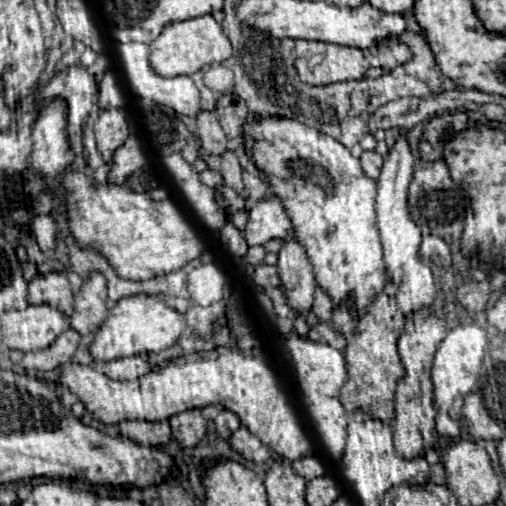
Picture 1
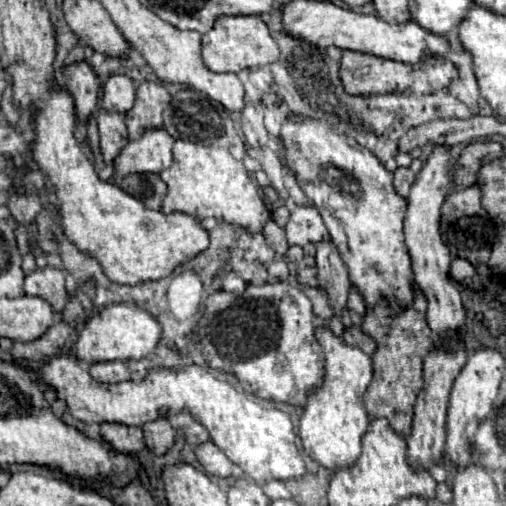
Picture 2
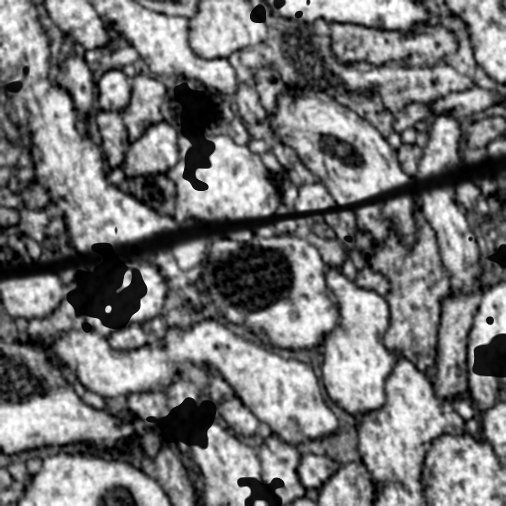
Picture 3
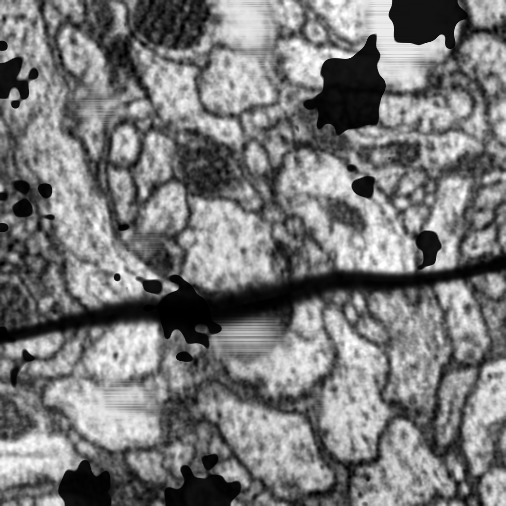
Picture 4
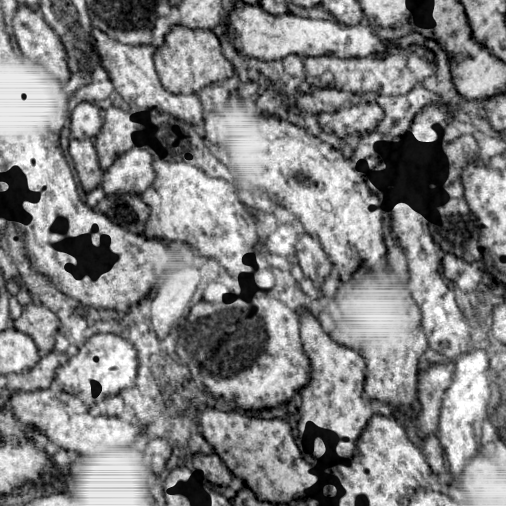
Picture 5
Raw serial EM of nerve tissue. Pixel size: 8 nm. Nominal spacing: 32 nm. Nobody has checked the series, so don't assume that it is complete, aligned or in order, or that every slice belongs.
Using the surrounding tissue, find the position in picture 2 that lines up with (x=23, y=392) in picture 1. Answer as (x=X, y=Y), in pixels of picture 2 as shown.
(x=11, y=381)

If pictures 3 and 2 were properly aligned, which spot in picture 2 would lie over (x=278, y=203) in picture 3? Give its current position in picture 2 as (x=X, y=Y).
(x=270, y=221)

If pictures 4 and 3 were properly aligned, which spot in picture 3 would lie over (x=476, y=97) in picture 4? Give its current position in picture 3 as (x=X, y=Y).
(x=464, y=32)

